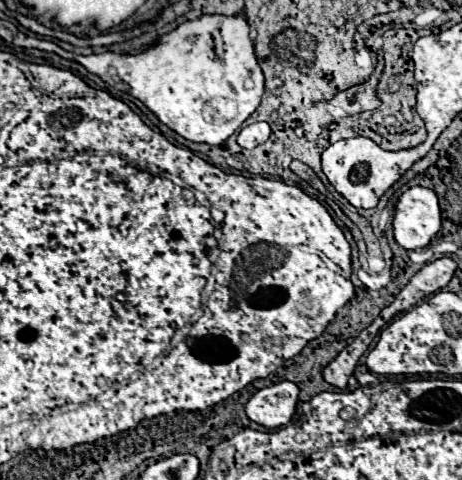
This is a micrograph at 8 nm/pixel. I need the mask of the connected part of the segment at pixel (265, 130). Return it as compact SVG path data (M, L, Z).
M255 122L255 124L245 126L245 128L239 132L237 142L239 142L239 146L243 146L243 148L255 148L255 146L263 144L267 138L269 138L269 124L267 124L267 122Z

